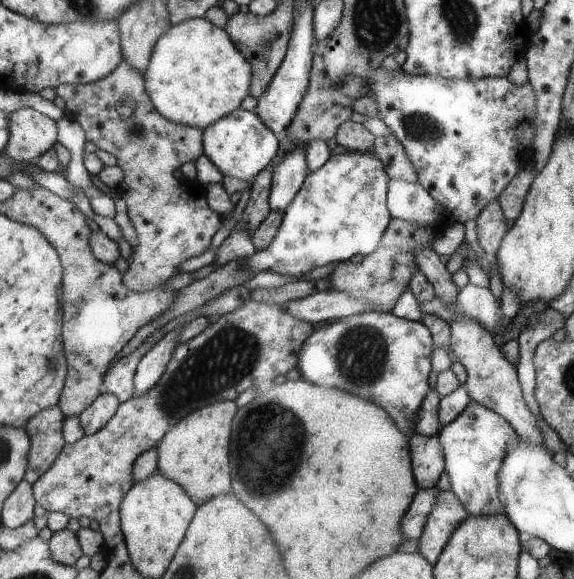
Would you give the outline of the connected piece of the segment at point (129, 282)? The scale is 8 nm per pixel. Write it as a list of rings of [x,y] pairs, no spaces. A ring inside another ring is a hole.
[[[124,60],[121,65],[118,66],[117,69],[114,70],[108,77],[89,84],[62,84],[58,87],[58,89],[56,89],[56,95],[61,97],[64,101],[64,109],[68,117],[75,119],[82,124],[89,141],[94,142],[100,150],[106,150],[107,152],[114,154],[119,161],[118,166],[122,167],[125,171],[125,180],[123,181],[119,191],[121,196],[126,200],[127,219],[132,224],[132,227],[135,229],[137,235],[135,237],[137,244],[128,248],[128,256],[126,257],[128,268],[123,273],[123,280],[125,281],[126,287],[139,292],[150,289],[158,290],[159,286],[165,282],[165,279],[175,274],[175,267],[181,261],[184,261],[192,256],[198,256],[206,250],[208,247],[208,241],[212,239],[212,235],[214,235],[214,233],[218,231],[218,227],[220,227],[218,214],[208,207],[207,199],[200,197],[200,195],[204,195],[204,185],[180,180],[181,175],[179,167],[182,167],[182,163],[186,163],[186,161],[193,162],[200,154],[202,154],[201,151],[204,148],[201,144],[201,137],[204,132],[198,128],[177,124],[176,122],[167,120],[165,116],[163,116],[161,112],[153,106],[152,100],[149,98],[149,94],[145,90],[144,75],[139,71],[136,71],[133,67],[130,67],[126,60]]]

